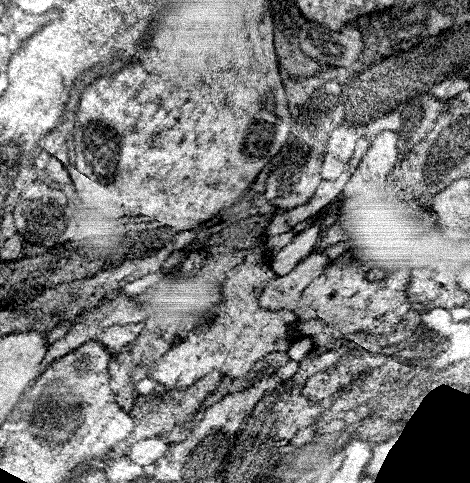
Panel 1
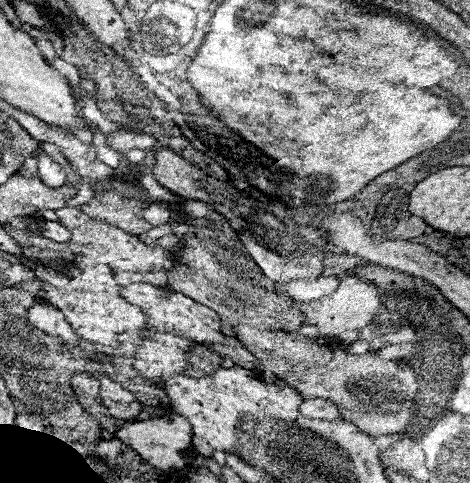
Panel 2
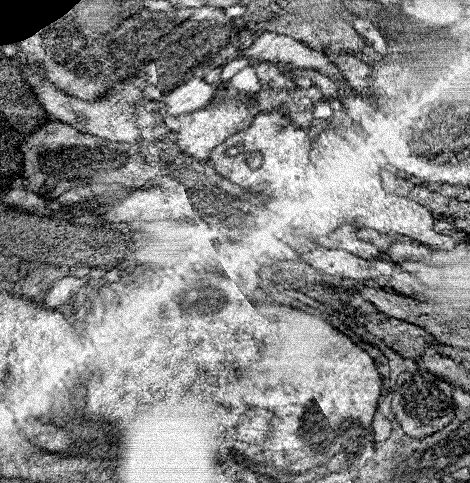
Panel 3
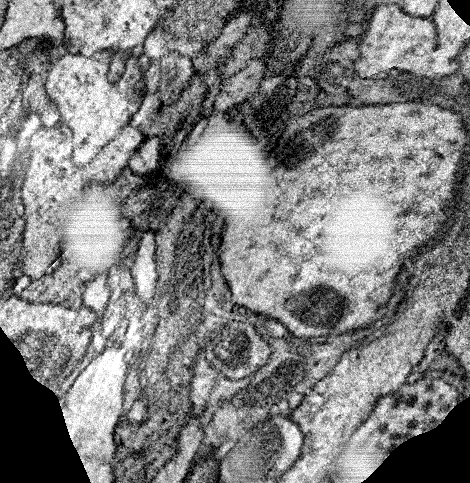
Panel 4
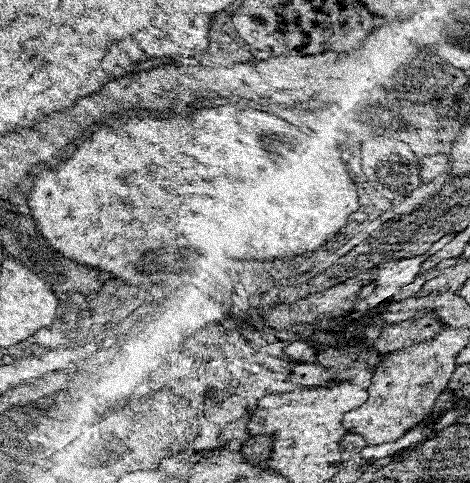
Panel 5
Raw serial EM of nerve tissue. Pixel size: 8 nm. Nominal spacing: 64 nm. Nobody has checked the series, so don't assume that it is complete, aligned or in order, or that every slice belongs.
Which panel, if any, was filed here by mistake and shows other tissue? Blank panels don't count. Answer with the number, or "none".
none

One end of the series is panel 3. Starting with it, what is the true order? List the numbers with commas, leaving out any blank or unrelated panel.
3, 1, 4, 5, 2

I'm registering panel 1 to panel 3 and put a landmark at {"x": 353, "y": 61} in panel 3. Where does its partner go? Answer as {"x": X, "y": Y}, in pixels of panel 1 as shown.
{"x": 316, "y": 398}

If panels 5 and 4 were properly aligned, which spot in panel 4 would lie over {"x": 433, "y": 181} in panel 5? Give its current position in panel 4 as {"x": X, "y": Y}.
{"x": 204, "y": 366}

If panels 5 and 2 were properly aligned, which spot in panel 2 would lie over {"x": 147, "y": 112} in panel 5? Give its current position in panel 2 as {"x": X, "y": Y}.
{"x": 380, "y": 15}

